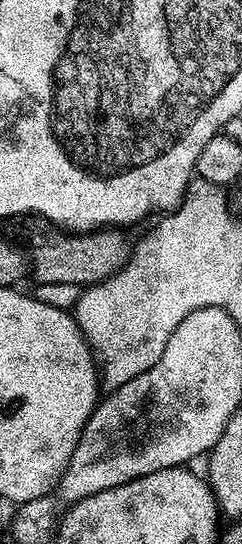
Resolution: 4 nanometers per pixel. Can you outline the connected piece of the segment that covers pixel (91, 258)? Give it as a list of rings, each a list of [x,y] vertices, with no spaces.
[[[37,217],[32,222],[33,227],[25,231],[25,239],[31,252],[31,275],[37,283],[75,285],[82,289],[91,287],[120,271],[131,254],[131,243],[125,240],[126,232],[121,229],[70,233],[53,226],[48,219]]]

